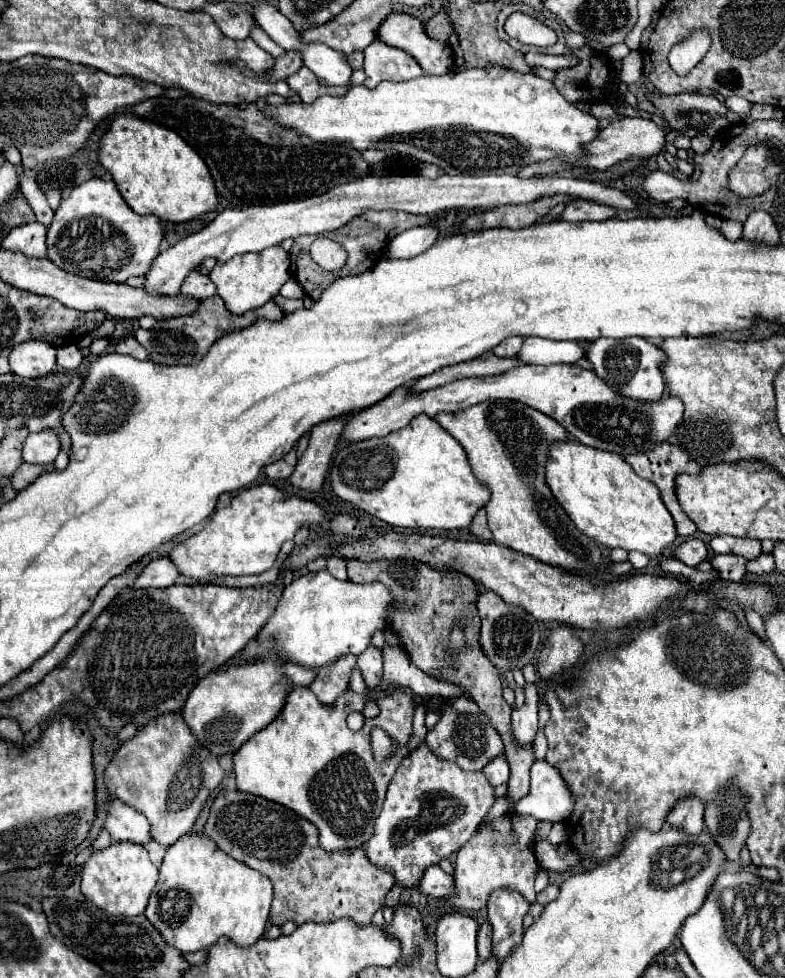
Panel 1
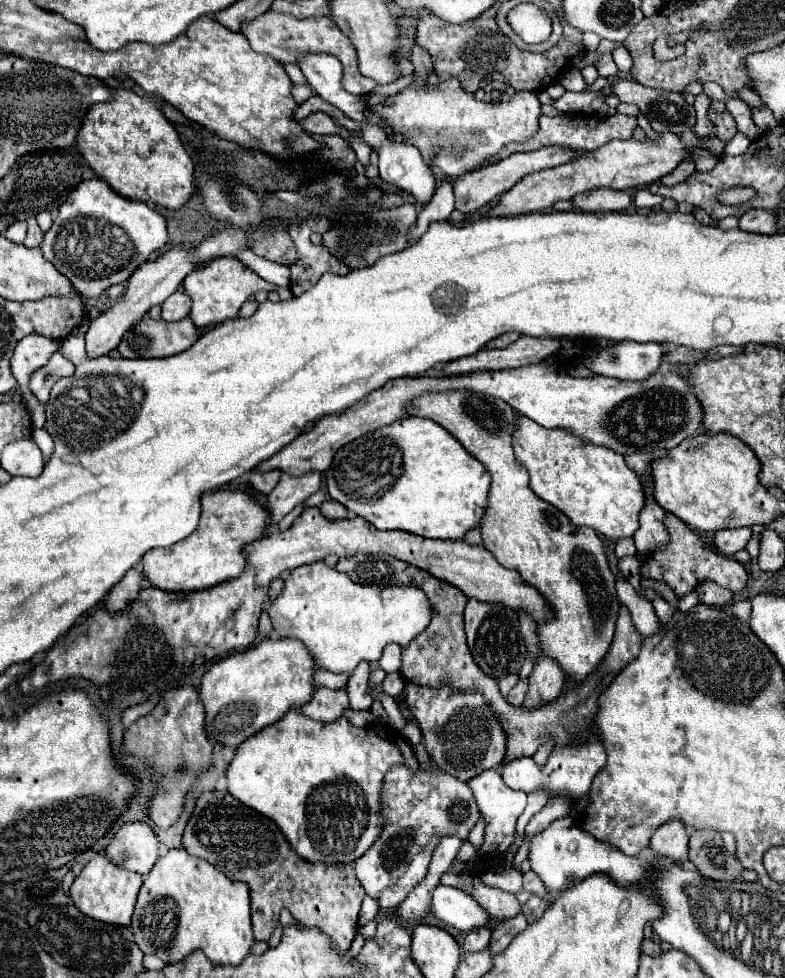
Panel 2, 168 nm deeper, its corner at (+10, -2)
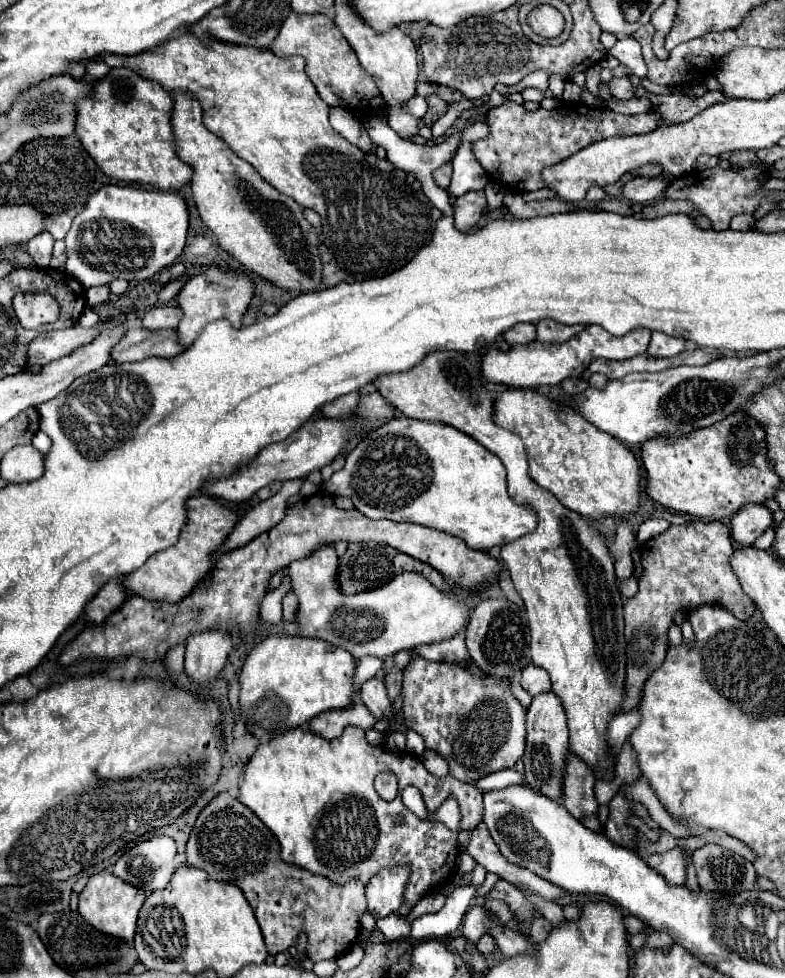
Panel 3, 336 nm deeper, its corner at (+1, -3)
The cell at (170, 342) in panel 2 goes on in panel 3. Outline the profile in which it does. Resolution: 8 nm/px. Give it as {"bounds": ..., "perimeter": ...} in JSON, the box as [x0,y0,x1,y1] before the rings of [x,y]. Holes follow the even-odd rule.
{"bounds":[110,325,184,363],"perimeter":[[[132,325],[126,331],[126,337],[120,339],[118,347],[110,351],[110,359],[114,359],[116,363],[136,363],[146,357],[176,357],[182,351],[184,347],[178,343],[176,331],[148,331]]]}

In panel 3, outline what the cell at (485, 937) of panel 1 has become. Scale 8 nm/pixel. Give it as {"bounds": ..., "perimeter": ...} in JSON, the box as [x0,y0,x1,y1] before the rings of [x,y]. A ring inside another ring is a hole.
{"bounds":[462,907,490,943],"perimeter":[[[470,907],[468,913],[464,915],[464,923],[462,923],[462,933],[468,941],[476,943],[482,935],[486,935],[490,929],[490,919],[488,919],[488,911],[484,907]]]}

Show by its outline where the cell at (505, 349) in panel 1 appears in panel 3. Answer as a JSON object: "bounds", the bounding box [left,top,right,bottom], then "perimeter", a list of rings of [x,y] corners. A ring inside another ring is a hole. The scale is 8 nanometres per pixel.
{"bounds":[504,323,536,345],"perimeter":[[[518,323],[518,327],[512,327],[504,335],[508,345],[520,345],[520,343],[532,343],[536,339],[536,325],[534,323]]]}

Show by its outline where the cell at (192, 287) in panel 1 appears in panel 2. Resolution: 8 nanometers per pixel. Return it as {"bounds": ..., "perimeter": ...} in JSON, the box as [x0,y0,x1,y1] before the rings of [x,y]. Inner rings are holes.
{"bounds":[161,290,191,322],"perimeter":[[[177,290],[175,294],[171,294],[163,306],[161,306],[161,318],[165,322],[175,322],[175,320],[181,320],[185,316],[189,316],[189,310],[191,310],[191,298],[189,294],[185,294],[183,290]]]}

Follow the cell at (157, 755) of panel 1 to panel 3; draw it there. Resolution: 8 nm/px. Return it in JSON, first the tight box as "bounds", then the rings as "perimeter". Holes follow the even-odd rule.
{"bounds":[186,631,234,685],"perimeter":[[[202,631],[186,639],[186,673],[200,685],[212,681],[224,667],[234,643],[226,631]]]}

